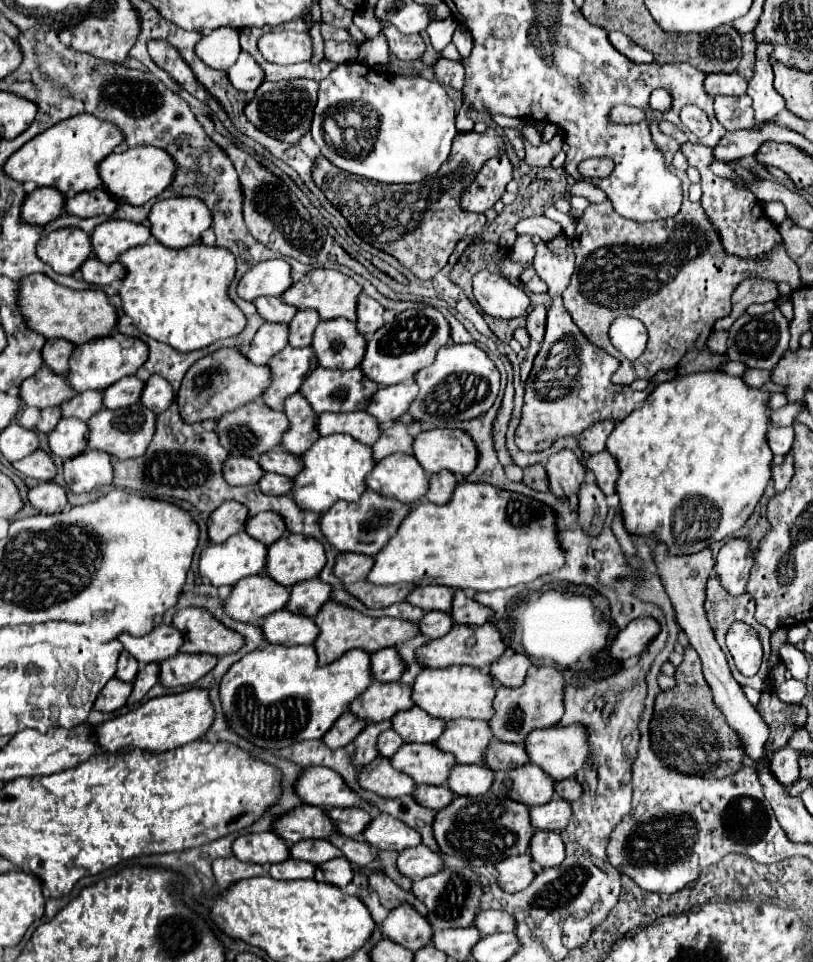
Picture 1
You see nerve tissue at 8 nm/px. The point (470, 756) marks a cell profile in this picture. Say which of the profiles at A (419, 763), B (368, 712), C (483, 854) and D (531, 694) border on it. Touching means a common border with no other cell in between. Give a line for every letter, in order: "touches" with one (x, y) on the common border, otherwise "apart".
A: touches (447, 752)
B: apart
C: apart
D: touches (491, 730)

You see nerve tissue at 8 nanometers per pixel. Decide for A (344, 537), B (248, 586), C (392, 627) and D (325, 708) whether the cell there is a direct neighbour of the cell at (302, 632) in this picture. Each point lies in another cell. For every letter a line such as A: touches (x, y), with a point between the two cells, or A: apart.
A: apart
B: touches (270, 614)
C: touches (318, 630)
D: touches (288, 645)

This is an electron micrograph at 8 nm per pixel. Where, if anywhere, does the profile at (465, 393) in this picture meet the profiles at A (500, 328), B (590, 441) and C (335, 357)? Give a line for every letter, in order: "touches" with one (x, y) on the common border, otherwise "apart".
A: apart
B: apart
C: apart

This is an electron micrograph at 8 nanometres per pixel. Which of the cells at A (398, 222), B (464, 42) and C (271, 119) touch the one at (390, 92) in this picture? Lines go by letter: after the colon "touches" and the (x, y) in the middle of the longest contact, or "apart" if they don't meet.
A: touches (386, 182)
B: apart
C: touches (314, 106)

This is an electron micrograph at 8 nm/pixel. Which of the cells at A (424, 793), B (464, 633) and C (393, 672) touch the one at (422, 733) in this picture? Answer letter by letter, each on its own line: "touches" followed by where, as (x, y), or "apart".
A: apart
B: apart
C: apart

